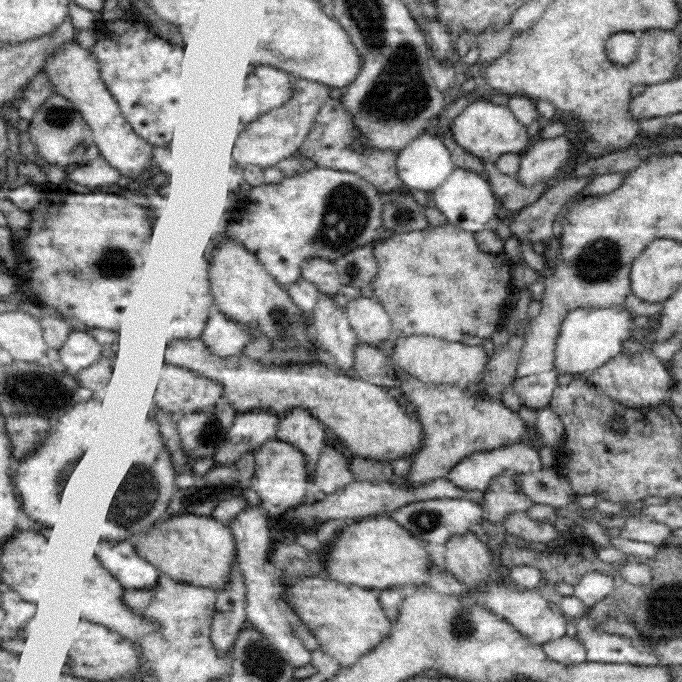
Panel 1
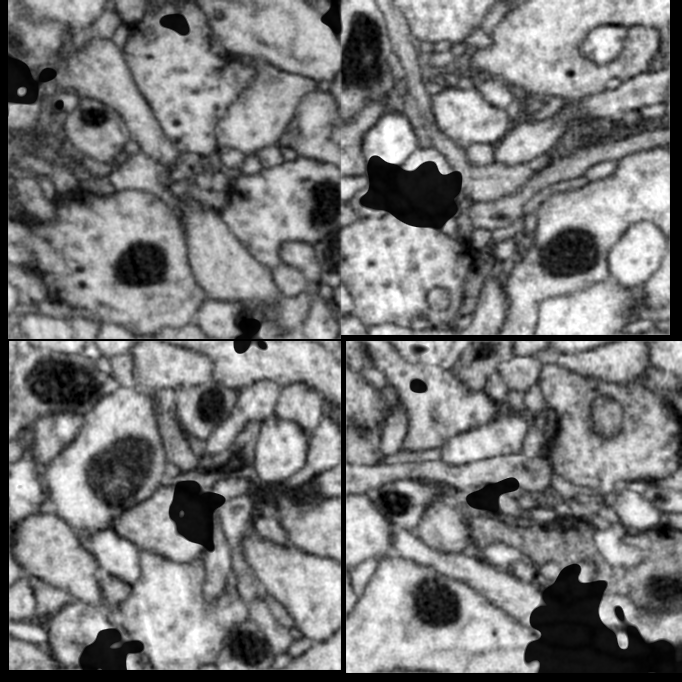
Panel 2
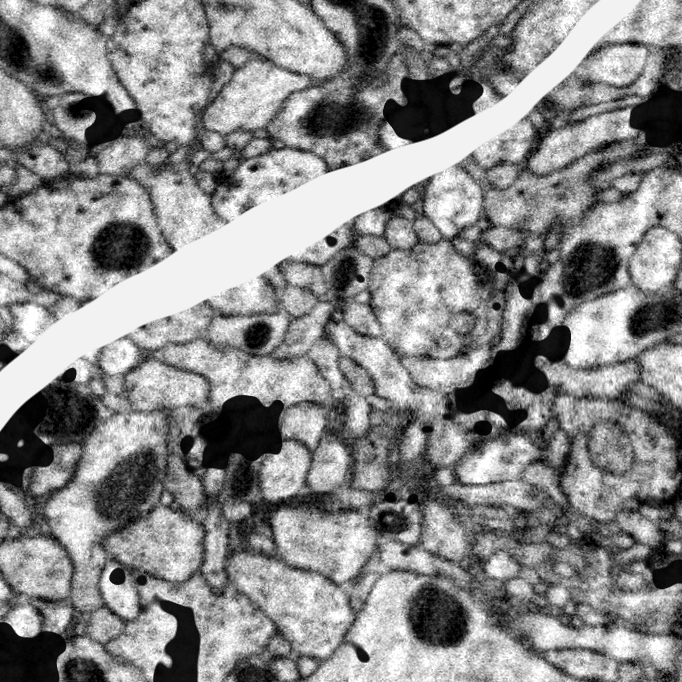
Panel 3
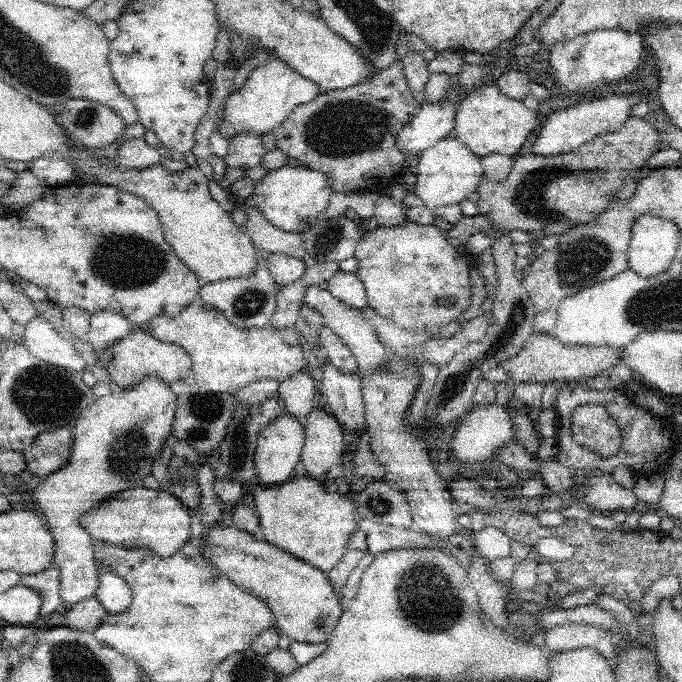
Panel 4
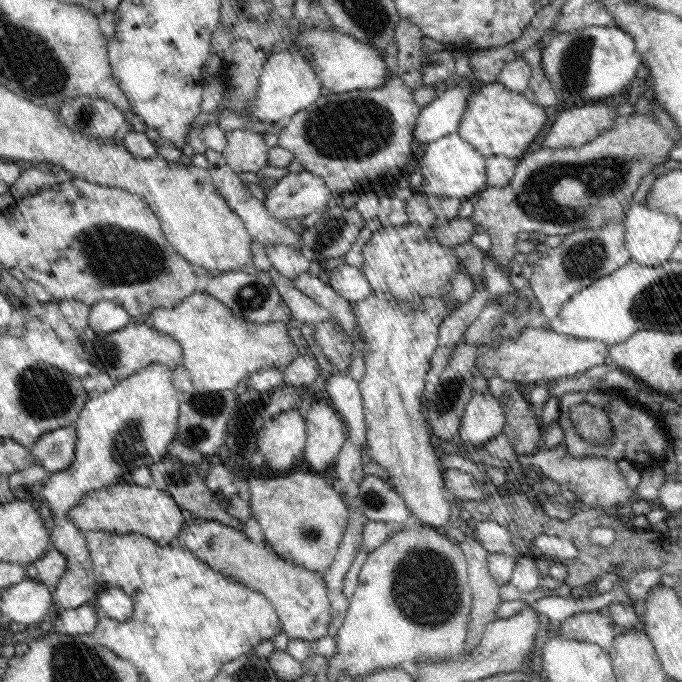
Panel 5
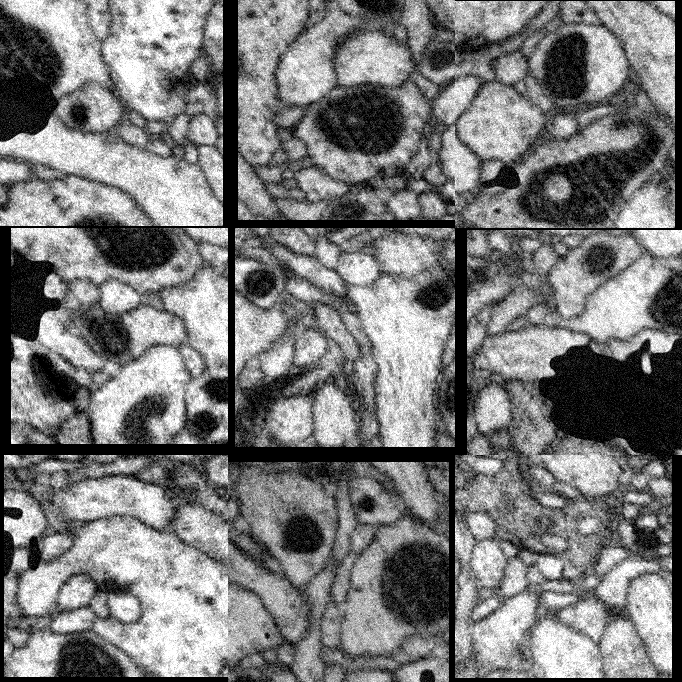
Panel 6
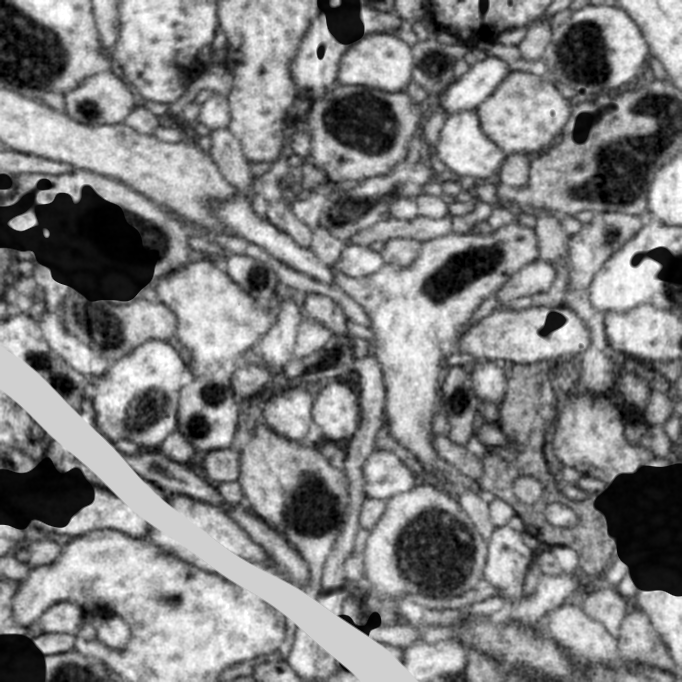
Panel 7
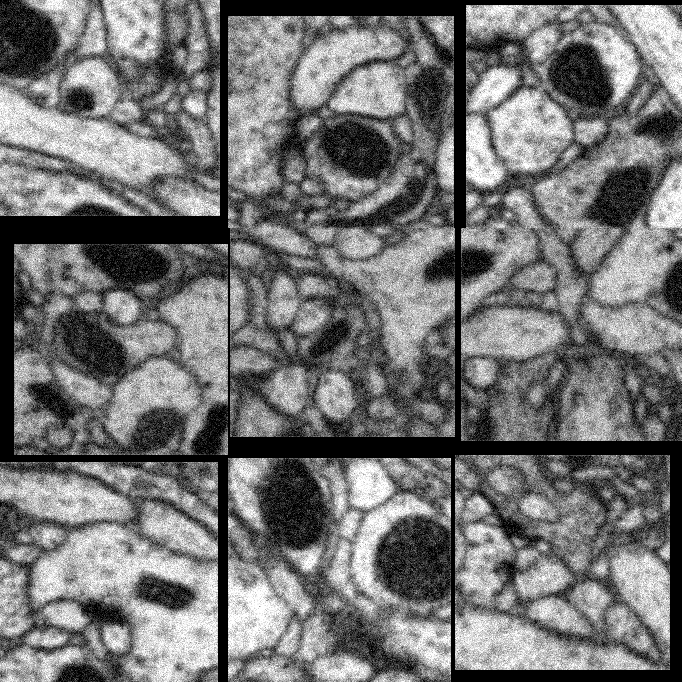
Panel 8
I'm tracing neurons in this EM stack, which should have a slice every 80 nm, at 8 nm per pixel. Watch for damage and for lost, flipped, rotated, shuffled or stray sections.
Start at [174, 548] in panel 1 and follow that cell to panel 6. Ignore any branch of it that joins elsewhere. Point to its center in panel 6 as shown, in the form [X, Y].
[151, 504]

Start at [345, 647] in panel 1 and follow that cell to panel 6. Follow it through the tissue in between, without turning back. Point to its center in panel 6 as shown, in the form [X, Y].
[208, 532]

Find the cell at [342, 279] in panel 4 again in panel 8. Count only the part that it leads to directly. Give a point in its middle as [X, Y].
[354, 243]

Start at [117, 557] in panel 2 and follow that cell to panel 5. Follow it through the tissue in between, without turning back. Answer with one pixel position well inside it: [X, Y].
[114, 602]

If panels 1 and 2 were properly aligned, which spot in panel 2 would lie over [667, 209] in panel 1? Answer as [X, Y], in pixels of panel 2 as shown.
[645, 200]

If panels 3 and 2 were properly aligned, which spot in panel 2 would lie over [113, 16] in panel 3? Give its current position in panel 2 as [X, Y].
[124, 19]

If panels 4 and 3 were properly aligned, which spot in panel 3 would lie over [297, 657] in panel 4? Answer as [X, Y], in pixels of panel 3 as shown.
[305, 669]

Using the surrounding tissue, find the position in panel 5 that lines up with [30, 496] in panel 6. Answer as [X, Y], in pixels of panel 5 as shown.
[27, 501]

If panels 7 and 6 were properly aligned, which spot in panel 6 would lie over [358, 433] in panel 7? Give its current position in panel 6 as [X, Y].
[356, 434]

